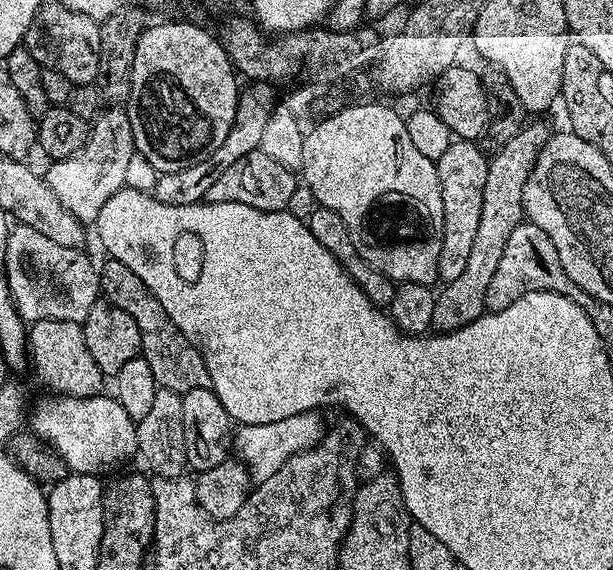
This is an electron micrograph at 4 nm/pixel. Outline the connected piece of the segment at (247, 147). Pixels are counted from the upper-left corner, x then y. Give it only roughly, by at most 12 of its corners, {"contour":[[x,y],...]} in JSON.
{"contour":[[275,87],[239,93],[226,142],[182,170],[159,173],[166,206],[201,203],[226,166],[259,149]]}

